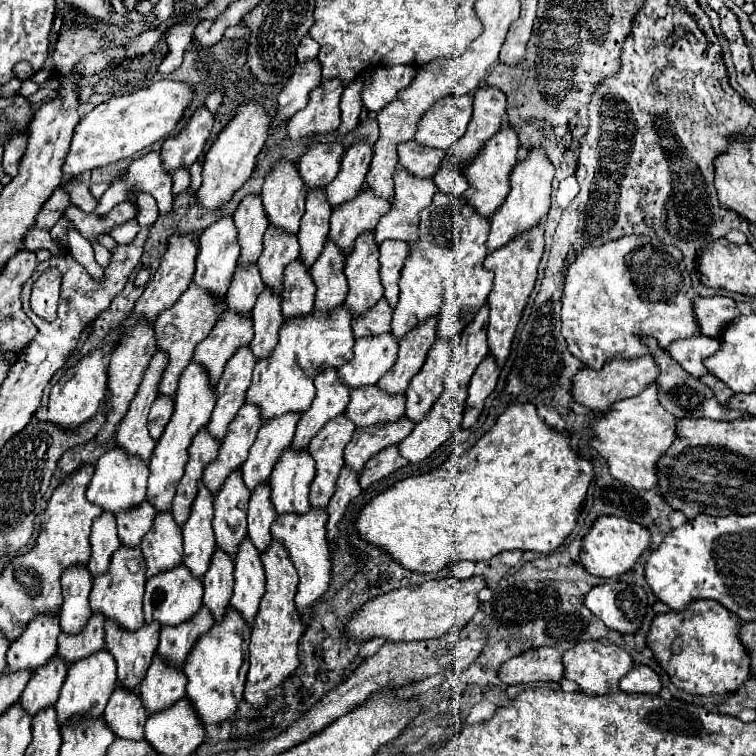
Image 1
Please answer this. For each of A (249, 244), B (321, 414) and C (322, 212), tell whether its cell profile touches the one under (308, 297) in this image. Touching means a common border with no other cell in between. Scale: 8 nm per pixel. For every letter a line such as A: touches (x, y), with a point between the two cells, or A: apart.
A: apart
B: apart
C: touches (304, 263)

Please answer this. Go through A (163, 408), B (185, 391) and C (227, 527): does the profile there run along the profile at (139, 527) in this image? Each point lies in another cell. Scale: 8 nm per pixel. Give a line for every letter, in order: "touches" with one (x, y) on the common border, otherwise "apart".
A: apart
B: touches (151, 504)
C: apart

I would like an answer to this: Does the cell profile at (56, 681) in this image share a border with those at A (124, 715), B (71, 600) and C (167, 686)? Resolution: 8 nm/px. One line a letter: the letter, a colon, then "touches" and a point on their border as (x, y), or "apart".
A: apart
B: apart
C: apart

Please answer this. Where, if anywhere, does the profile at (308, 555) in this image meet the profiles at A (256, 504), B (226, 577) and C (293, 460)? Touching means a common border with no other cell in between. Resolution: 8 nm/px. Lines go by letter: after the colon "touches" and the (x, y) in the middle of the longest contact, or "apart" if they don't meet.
A: touches (270, 525)
B: apart
C: touches (295, 513)

